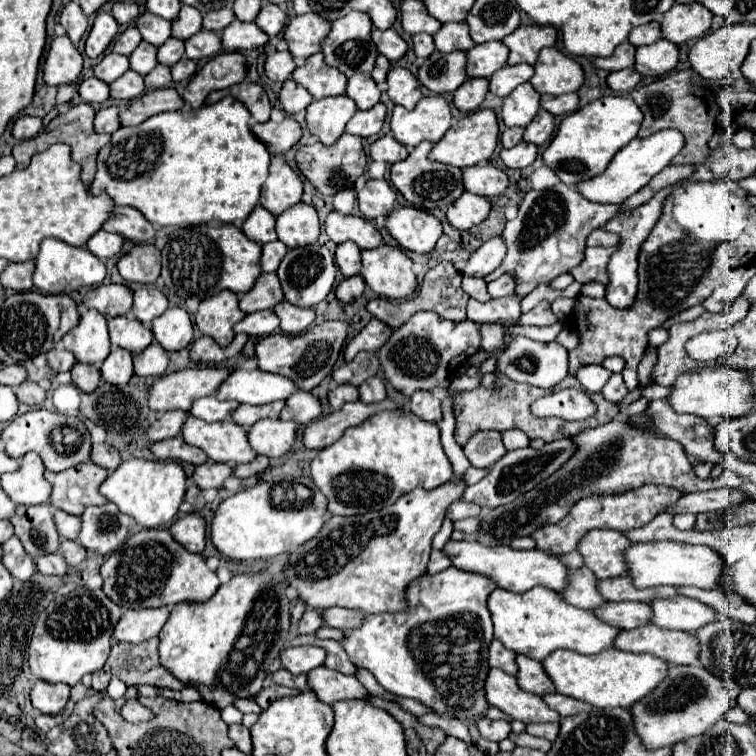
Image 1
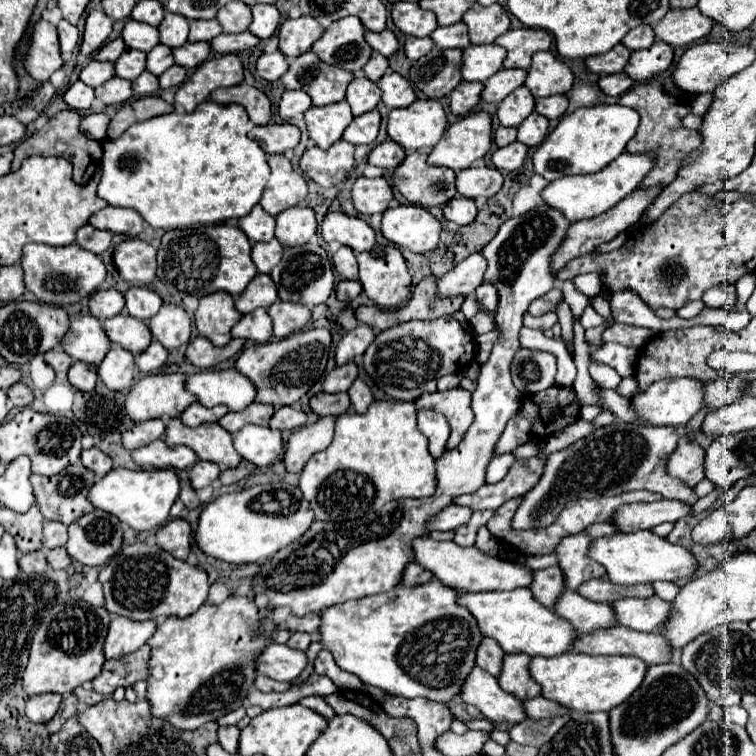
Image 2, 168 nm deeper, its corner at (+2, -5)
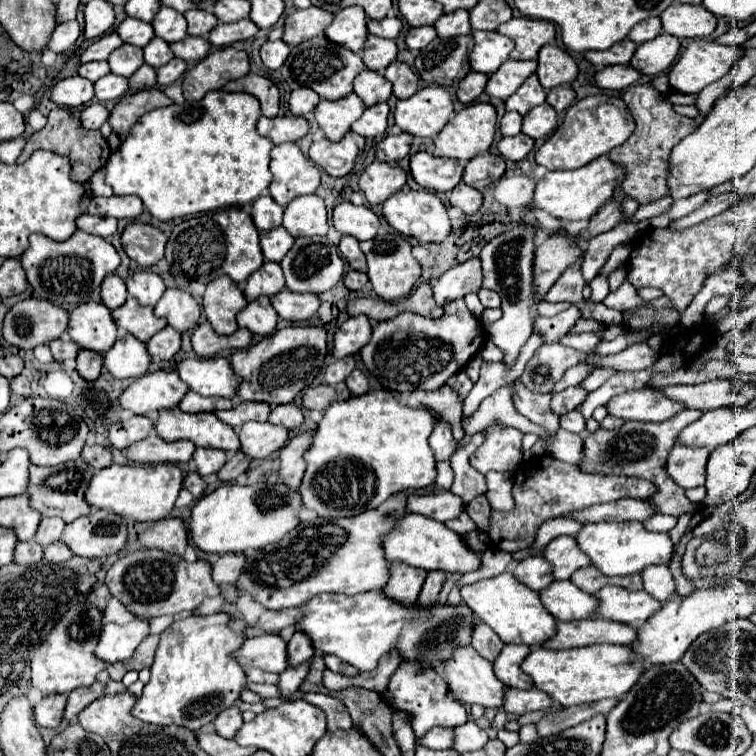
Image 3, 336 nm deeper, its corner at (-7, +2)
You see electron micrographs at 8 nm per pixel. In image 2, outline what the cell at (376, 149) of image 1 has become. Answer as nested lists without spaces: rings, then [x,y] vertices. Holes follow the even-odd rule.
[[[388,139],[370,151],[368,163],[380,169],[396,169],[404,161],[404,157],[406,157],[404,147]]]

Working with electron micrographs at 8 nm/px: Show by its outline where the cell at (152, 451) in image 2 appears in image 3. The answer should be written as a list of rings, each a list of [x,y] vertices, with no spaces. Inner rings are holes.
[[[157,434],[131,444],[127,448],[127,458],[137,464],[161,464],[161,462],[171,462],[171,464],[181,464],[189,462],[193,458],[195,444],[189,440],[177,440],[177,442],[165,442]]]

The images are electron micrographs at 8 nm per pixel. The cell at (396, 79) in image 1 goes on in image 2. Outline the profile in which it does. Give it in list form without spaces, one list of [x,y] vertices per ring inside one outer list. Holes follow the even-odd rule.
[[[386,73],[380,81],[378,87],[382,89],[382,101],[386,103],[388,109],[396,109],[396,107],[408,107],[414,99],[416,93],[410,87],[410,83],[400,75],[400,73]]]

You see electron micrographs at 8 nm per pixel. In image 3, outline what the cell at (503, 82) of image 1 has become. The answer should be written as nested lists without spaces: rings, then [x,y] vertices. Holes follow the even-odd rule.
[[[507,60],[497,72],[493,72],[489,76],[489,82],[487,82],[487,88],[485,92],[489,96],[495,96],[495,98],[501,98],[501,100],[507,100],[537,68],[537,60]]]

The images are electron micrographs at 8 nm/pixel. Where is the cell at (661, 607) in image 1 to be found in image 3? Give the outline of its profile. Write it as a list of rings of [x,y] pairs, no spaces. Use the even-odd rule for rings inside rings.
[[[605,586],[595,594],[601,600],[595,616],[623,622],[623,624],[641,624],[649,620],[663,604],[649,596],[645,590],[627,590],[621,586]]]

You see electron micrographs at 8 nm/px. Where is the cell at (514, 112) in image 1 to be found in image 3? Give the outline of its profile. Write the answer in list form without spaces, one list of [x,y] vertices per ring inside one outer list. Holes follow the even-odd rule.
[[[531,74],[531,76],[517,88],[517,92],[511,94],[511,96],[505,100],[505,106],[507,106],[509,112],[515,110],[515,112],[519,112],[521,116],[525,116],[531,108],[543,104],[543,102],[545,102],[545,96],[547,96],[547,94],[545,94],[543,86],[539,84],[537,74]]]

